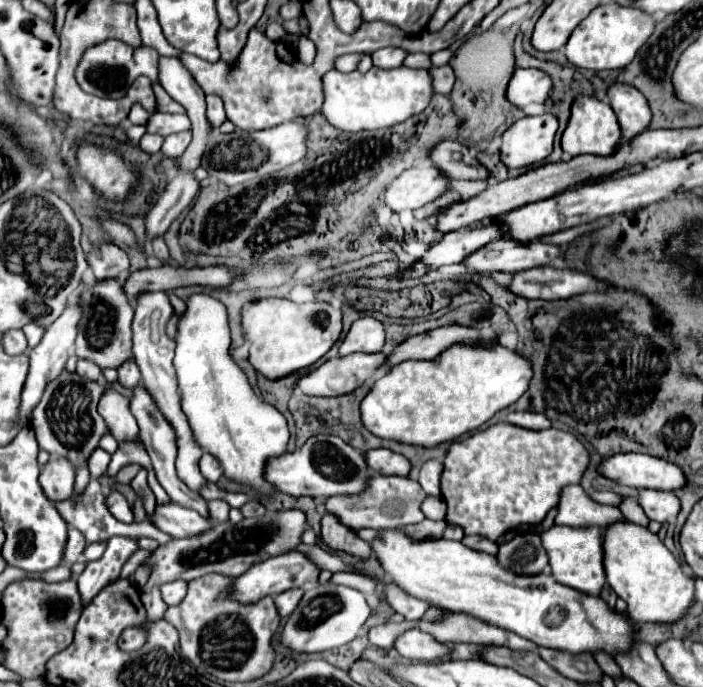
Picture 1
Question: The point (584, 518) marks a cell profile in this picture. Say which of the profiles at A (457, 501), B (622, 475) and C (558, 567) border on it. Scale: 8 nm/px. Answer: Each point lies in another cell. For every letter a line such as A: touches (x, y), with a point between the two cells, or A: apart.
A: touches (561, 490)
B: apart
C: touches (580, 526)

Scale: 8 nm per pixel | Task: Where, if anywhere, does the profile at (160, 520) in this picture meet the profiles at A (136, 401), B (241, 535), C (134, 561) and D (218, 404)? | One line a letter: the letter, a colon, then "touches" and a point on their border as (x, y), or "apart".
A: touches (191, 509)
B: touches (195, 534)
C: apart
D: apart

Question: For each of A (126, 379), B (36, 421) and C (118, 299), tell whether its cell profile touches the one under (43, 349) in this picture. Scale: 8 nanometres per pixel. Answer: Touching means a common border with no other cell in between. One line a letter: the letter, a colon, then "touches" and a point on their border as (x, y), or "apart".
A: apart
B: touches (41, 395)
C: touches (78, 323)

